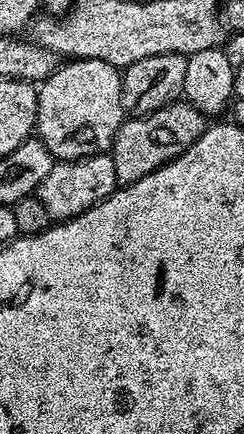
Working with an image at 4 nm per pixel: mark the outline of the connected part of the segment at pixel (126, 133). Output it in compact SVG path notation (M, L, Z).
M181 98L146 116L129 116L122 120L111 149L118 185L139 182L139 178L170 164L205 133L206 127L205 115Z

